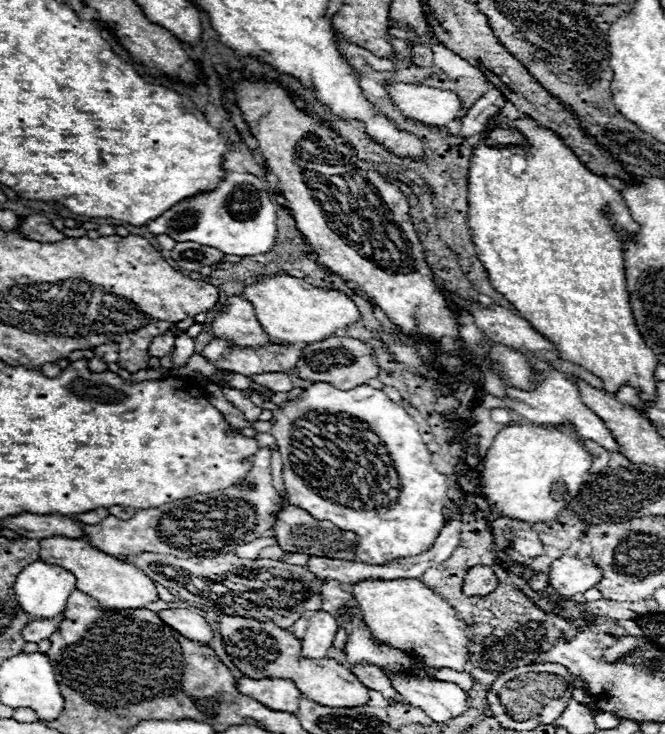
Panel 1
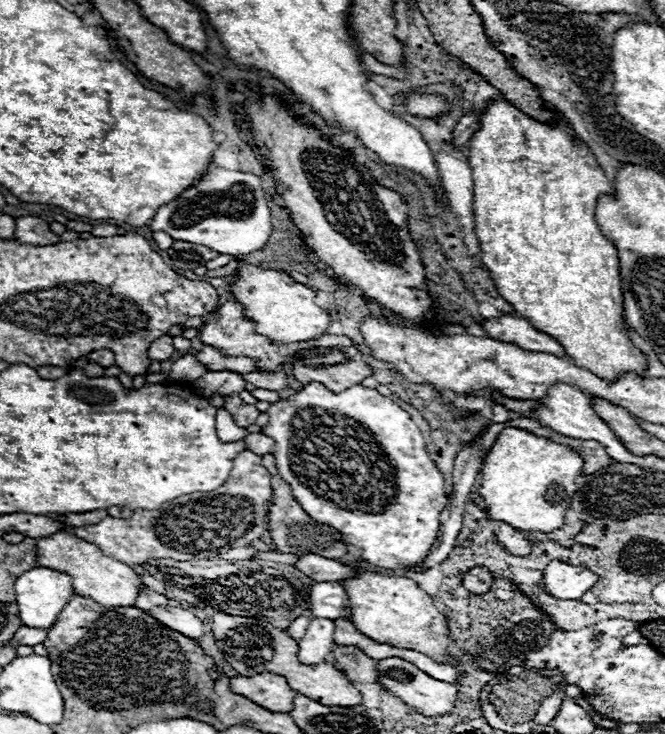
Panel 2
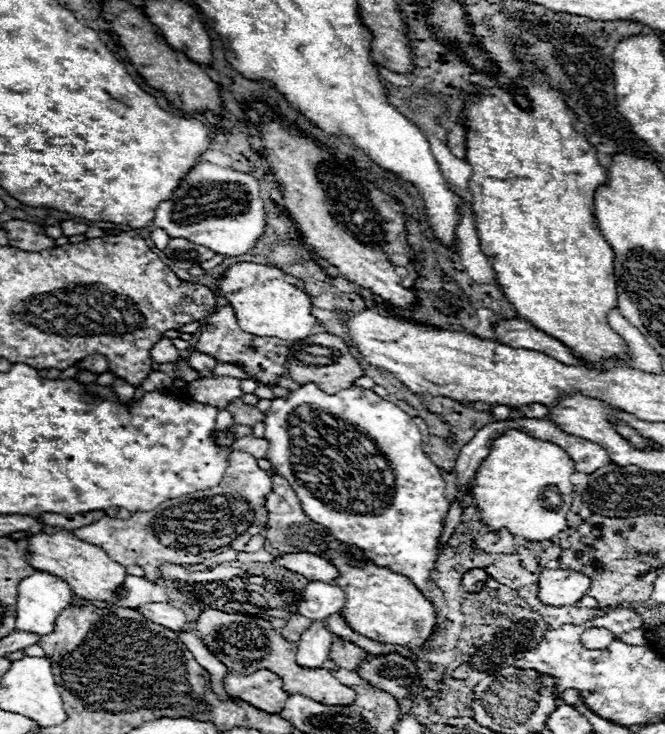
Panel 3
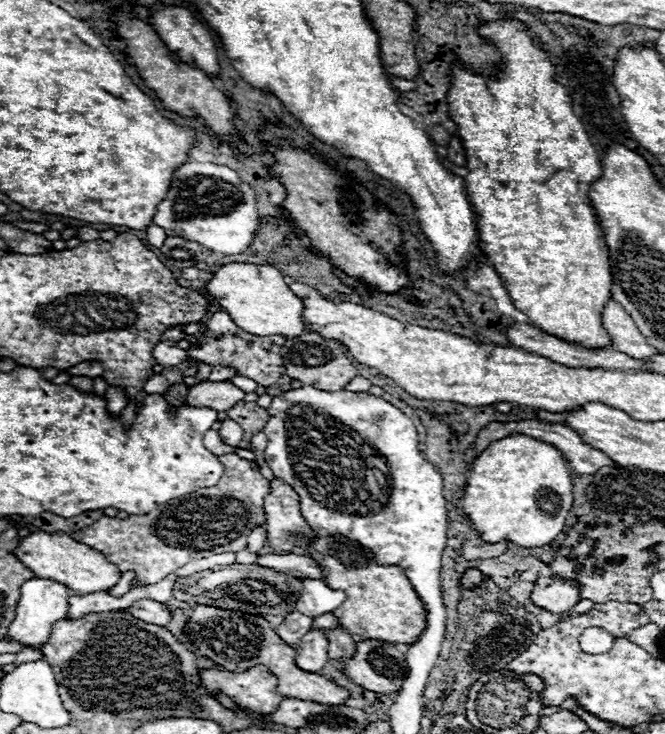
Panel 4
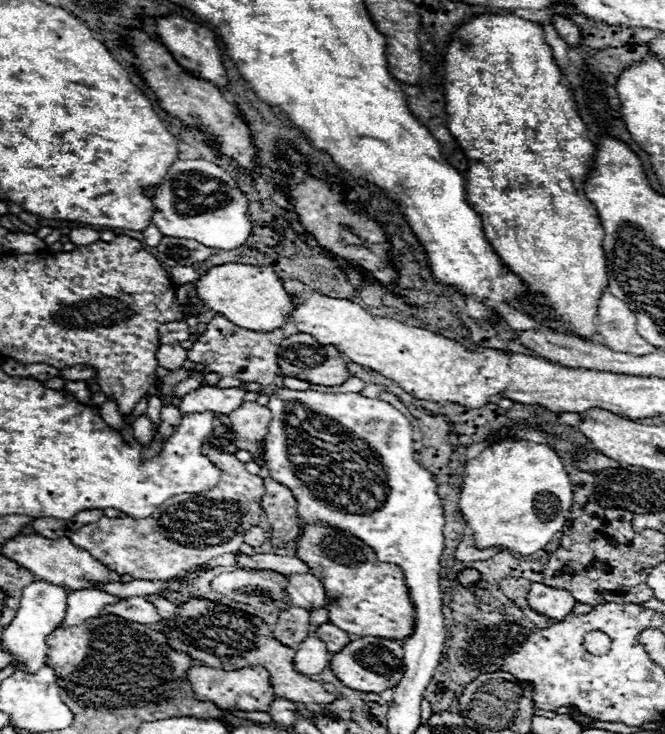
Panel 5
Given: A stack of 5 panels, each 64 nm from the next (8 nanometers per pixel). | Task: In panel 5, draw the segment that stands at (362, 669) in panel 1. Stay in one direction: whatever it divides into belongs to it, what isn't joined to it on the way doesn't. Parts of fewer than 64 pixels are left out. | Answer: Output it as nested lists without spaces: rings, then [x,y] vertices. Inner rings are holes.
[[[322,624],[314,630],[314,634],[318,634],[318,638],[322,638],[322,642],[326,642],[330,654],[338,652],[340,648],[344,648],[350,642],[348,634],[344,630],[340,630],[338,626],[334,626],[334,624]]]

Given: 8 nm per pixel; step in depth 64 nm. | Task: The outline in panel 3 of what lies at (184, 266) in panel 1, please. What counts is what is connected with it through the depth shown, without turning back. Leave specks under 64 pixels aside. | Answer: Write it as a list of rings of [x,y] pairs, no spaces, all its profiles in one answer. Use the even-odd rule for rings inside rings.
[[[172,238],[172,240],[168,242],[168,246],[158,252],[158,256],[160,256],[162,262],[164,262],[166,266],[170,266],[172,270],[176,270],[176,268],[188,270],[188,268],[200,266],[202,262],[214,258],[214,252],[202,248],[200,245],[192,244],[192,242],[186,242],[186,240]]]

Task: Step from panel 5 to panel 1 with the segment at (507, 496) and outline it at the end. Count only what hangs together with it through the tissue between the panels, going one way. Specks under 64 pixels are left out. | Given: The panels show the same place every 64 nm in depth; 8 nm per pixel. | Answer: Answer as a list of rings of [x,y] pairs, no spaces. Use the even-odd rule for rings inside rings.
[[[504,426],[482,460],[480,492],[502,518],[530,524],[554,524],[560,510],[564,510],[574,494],[578,494],[588,474],[590,460],[590,454],[578,444],[578,438],[570,426]]]

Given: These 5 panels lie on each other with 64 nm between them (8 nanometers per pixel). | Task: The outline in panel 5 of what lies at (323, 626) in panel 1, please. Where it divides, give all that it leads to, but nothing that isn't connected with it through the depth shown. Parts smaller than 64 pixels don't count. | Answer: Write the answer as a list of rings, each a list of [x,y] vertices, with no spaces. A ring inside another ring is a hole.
[[[314,634],[304,638],[294,656],[294,668],[306,676],[320,674],[328,666],[328,662],[330,662],[330,652],[326,650],[326,644],[318,640]]]

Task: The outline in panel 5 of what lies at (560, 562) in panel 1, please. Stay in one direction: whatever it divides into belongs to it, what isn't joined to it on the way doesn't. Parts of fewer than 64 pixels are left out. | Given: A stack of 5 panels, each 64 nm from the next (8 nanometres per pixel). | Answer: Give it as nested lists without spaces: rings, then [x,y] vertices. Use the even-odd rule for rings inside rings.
[[[540,582],[530,586],[526,600],[534,612],[546,616],[550,622],[562,622],[562,618],[566,618],[566,614],[570,614],[576,604],[570,592],[548,588]]]

